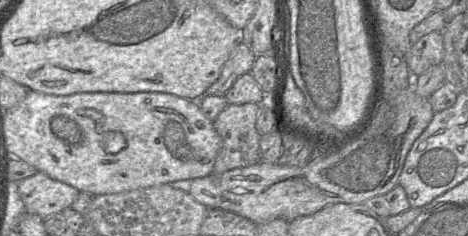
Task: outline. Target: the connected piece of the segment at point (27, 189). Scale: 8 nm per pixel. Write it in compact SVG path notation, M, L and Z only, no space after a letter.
M41 172L18 182L18 192L26 211L43 220L70 208L80 193L76 188Z

